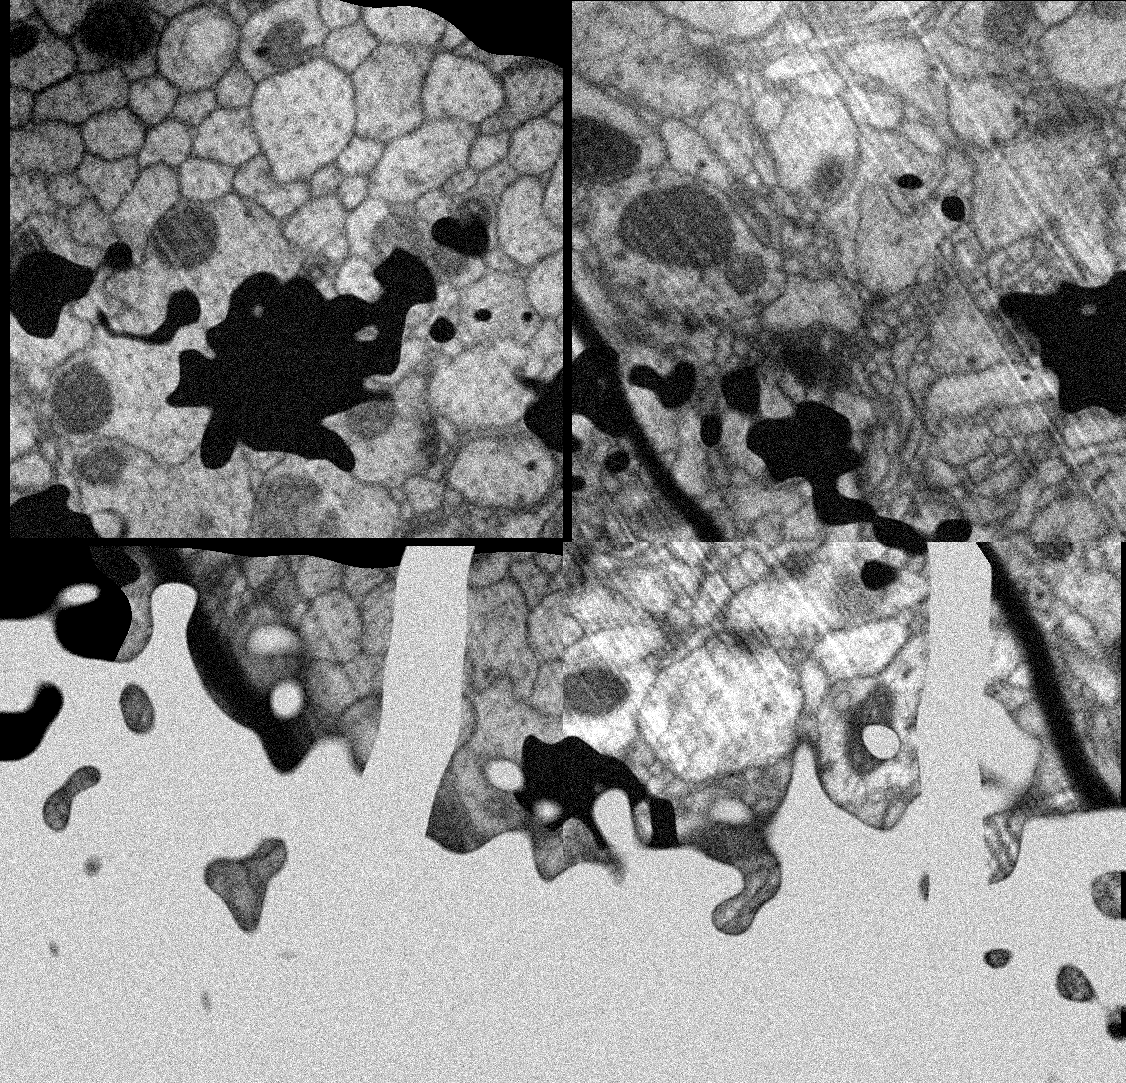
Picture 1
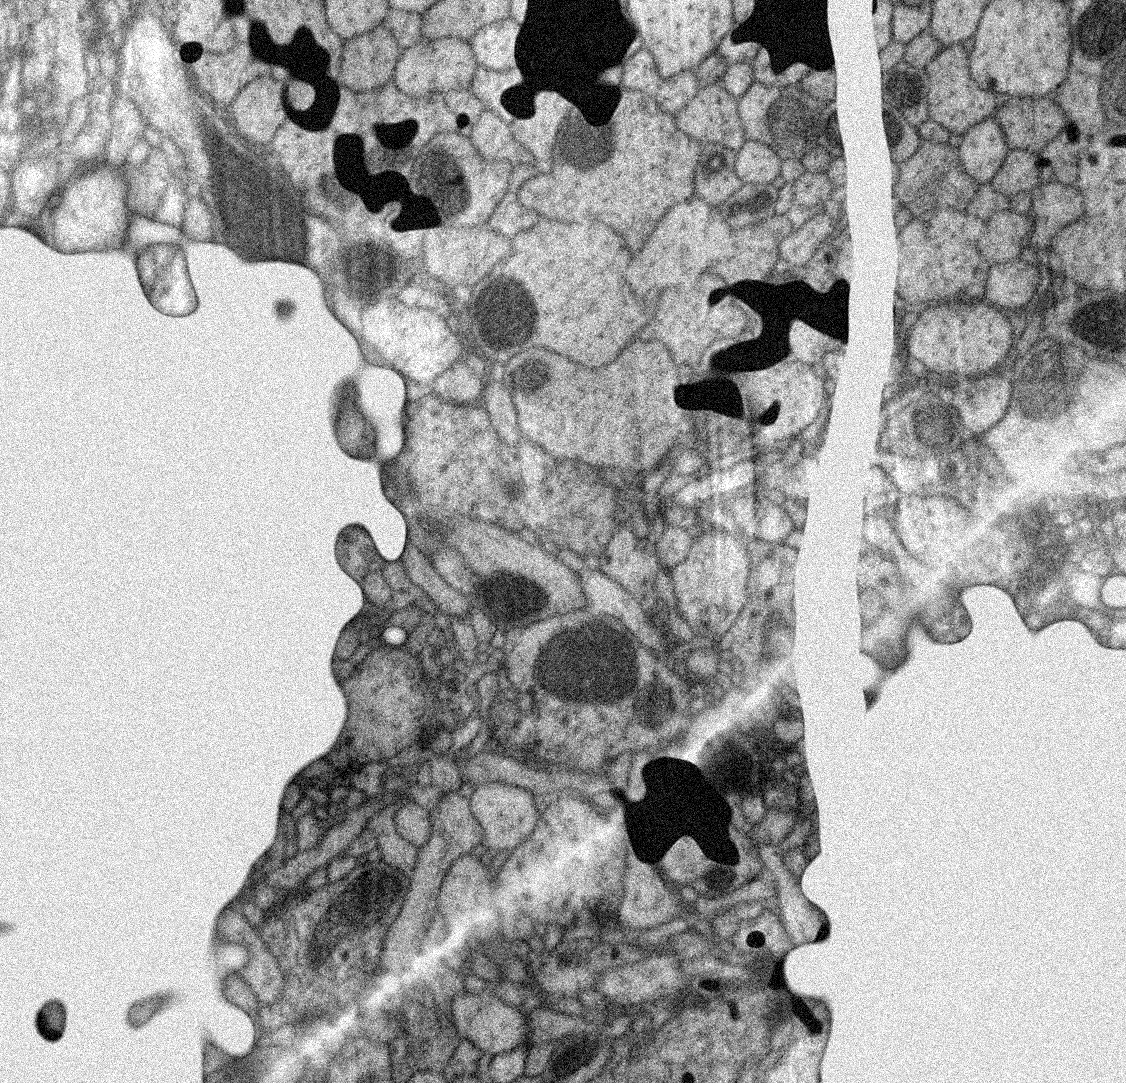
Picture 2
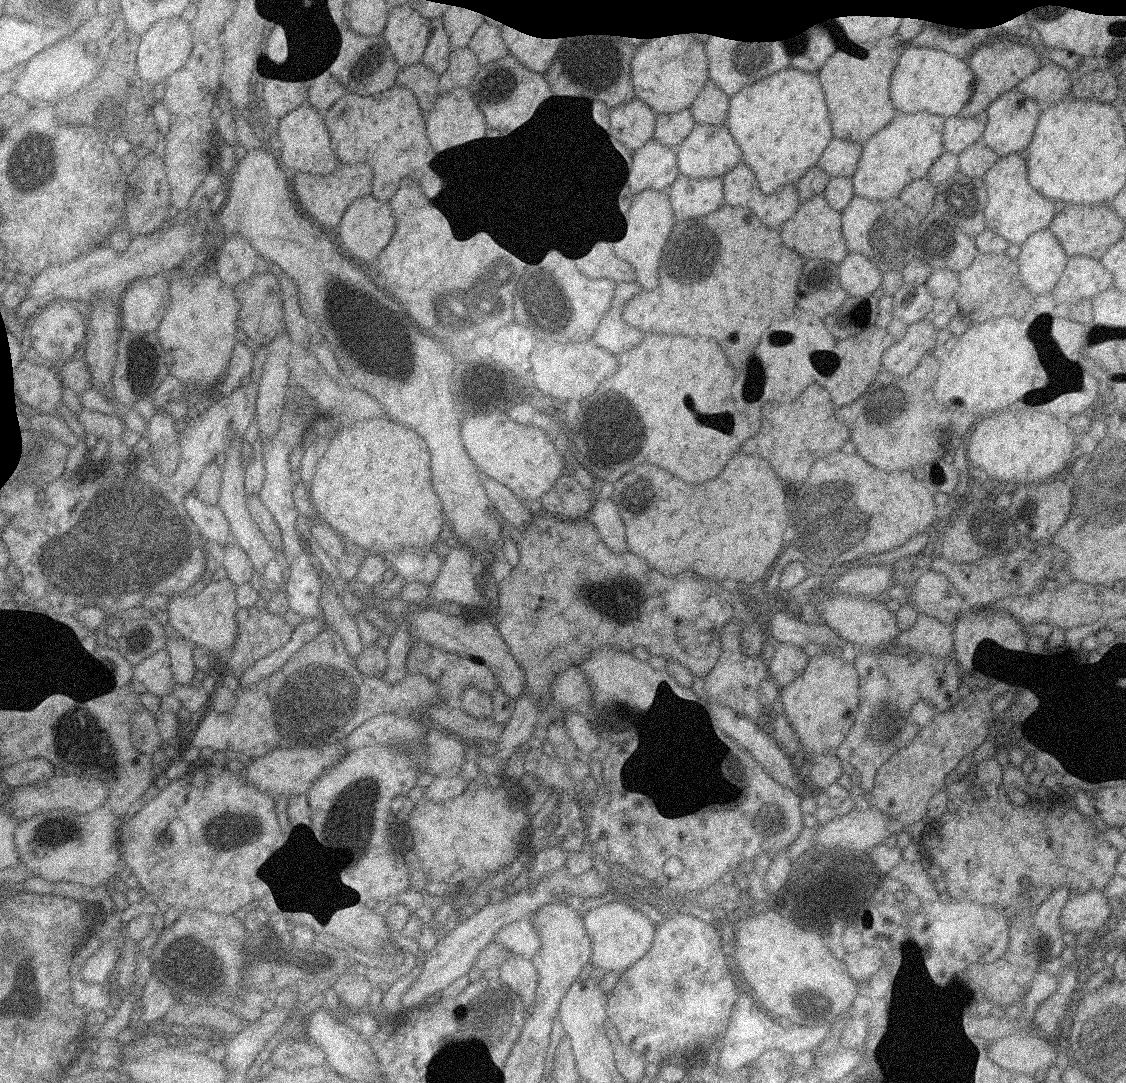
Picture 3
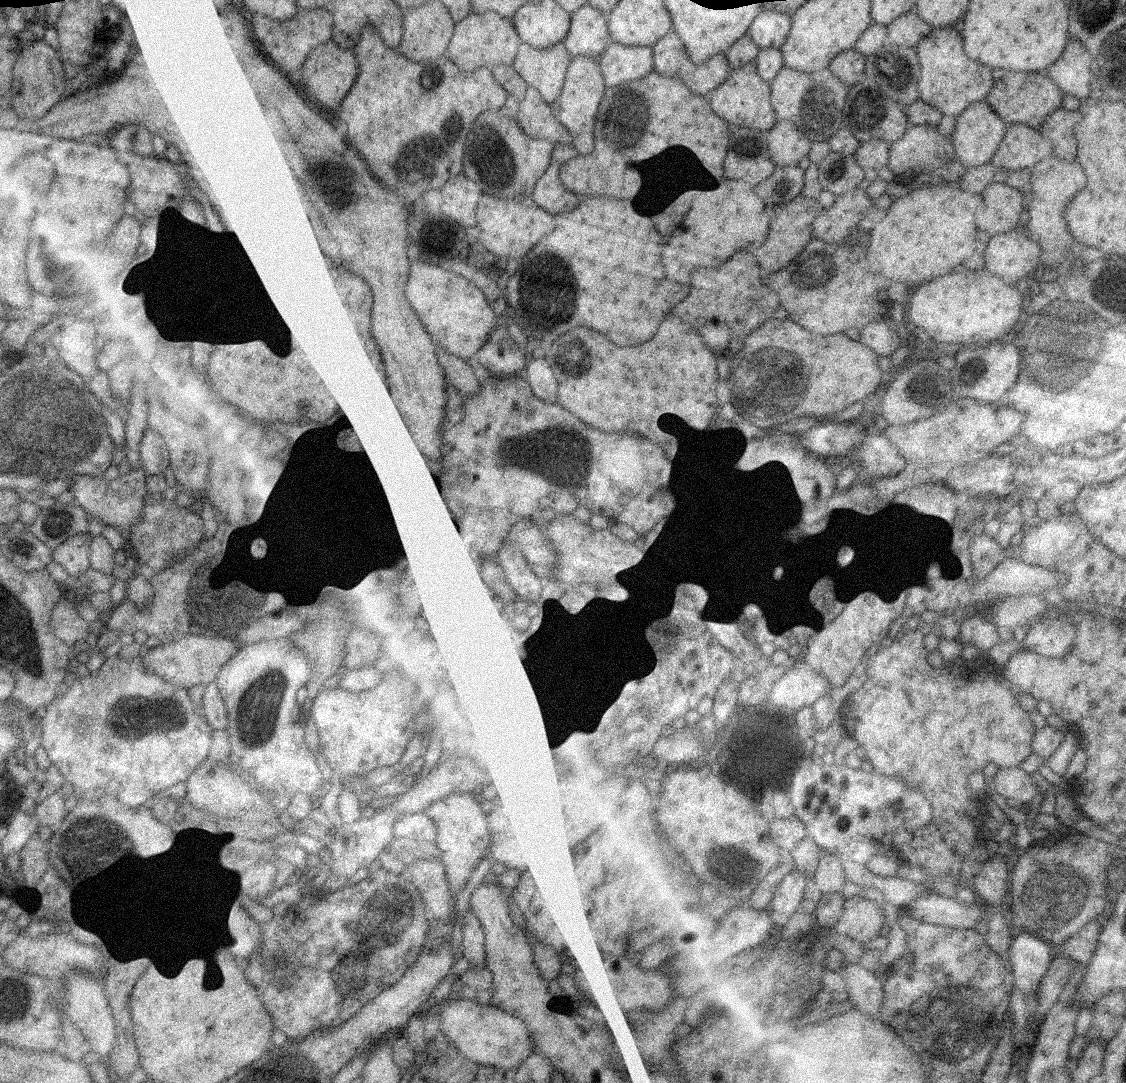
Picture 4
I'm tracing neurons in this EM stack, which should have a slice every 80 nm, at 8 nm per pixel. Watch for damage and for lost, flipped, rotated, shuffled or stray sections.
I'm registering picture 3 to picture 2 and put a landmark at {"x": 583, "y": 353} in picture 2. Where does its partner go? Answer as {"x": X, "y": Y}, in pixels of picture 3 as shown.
{"x": 689, "y": 468}

